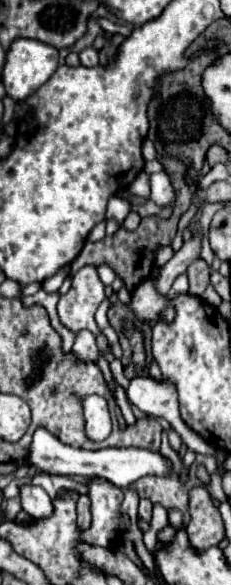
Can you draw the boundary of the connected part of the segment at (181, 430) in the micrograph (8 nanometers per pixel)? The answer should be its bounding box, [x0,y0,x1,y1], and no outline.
[127,374,215,456]

